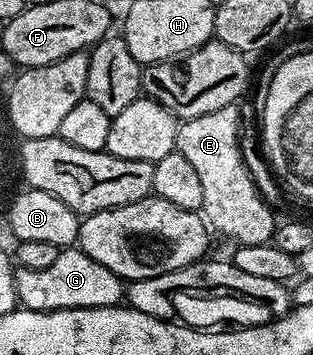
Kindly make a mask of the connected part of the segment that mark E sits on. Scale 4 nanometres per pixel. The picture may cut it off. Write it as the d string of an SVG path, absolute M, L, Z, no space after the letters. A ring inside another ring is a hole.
M233 105L214 109L214 113L202 113L202 117L185 119L176 128L176 151L198 173L202 181L202 214L213 232L221 231L228 239L237 239L240 245L271 243L276 232L278 218L264 204L248 167L240 152L240 111Z

